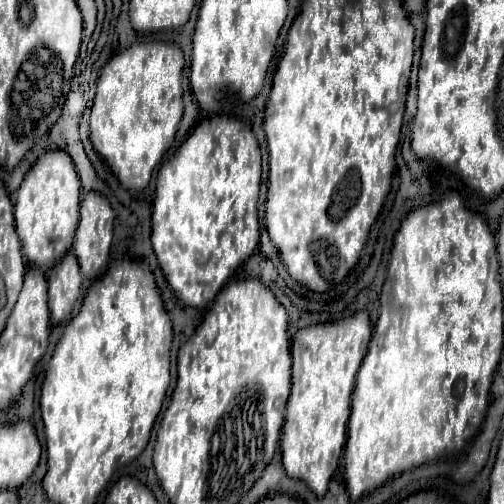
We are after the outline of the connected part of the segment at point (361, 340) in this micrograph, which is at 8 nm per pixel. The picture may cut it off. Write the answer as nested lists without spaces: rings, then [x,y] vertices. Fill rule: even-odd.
[[[359,310],[339,322],[301,328],[293,336],[293,390],[287,402],[287,418],[281,436],[283,466],[287,476],[305,480],[319,498],[327,492],[327,484],[341,458],[351,392],[369,340],[371,322],[367,310]]]

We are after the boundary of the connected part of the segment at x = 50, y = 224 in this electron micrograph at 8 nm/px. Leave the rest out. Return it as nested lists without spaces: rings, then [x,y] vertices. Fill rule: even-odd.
[[[47,150],[45,154],[41,154],[39,160],[27,172],[21,188],[17,190],[17,202],[15,202],[15,226],[23,244],[23,254],[29,262],[37,262],[37,266],[41,268],[55,266],[55,262],[59,262],[59,258],[55,258],[55,244],[61,244],[61,258],[63,258],[63,254],[73,244],[75,228],[79,222],[79,202],[81,202],[81,182],[71,156],[63,150]]]

